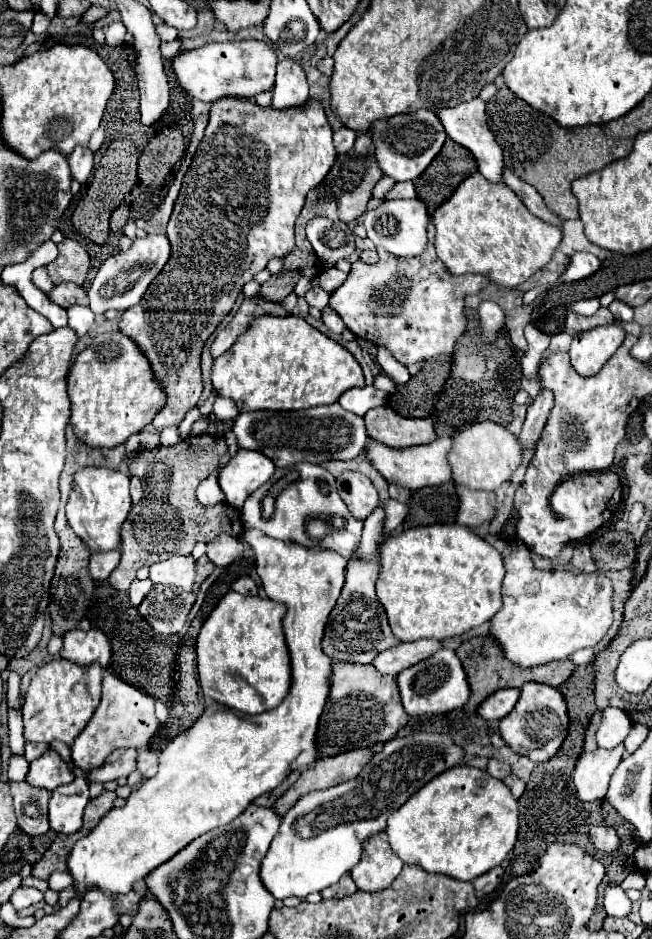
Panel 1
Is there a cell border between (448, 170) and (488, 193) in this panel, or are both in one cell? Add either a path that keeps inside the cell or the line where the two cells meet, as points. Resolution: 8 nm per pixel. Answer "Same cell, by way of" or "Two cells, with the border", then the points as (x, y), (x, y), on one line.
Two cells, with the border (437, 210), (438, 206), (441, 206), (452, 197), (452, 194), (454, 194), (458, 186), (466, 178), (469, 178), (472, 174), (479, 173)

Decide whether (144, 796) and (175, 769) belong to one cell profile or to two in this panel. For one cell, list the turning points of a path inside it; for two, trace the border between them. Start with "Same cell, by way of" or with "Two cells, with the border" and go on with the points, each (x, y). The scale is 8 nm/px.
Same cell, by way of (159, 783)

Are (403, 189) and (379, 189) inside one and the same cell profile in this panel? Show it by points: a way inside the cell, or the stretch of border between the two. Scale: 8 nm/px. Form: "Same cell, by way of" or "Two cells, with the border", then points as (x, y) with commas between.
Two cells, with the border (386, 199), (388, 192), (390, 192), (390, 190), (392, 190), (392, 188), (397, 183)

